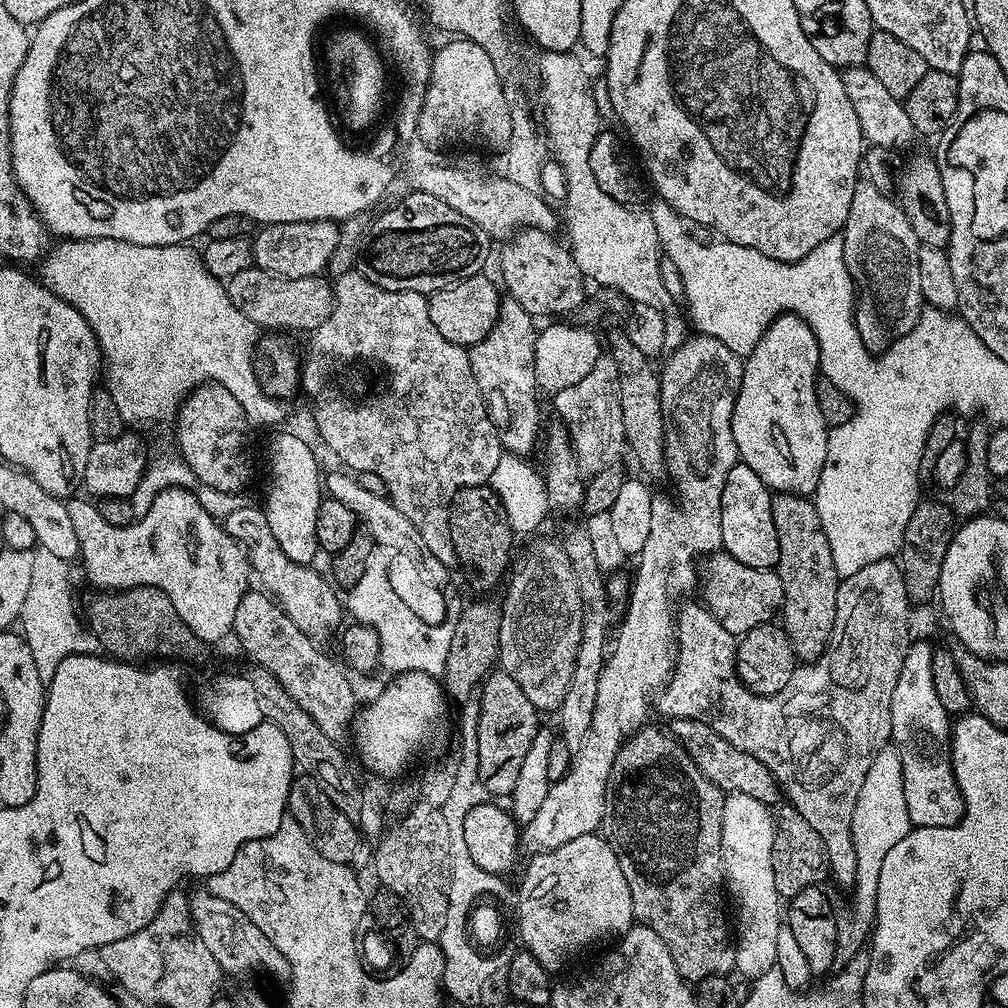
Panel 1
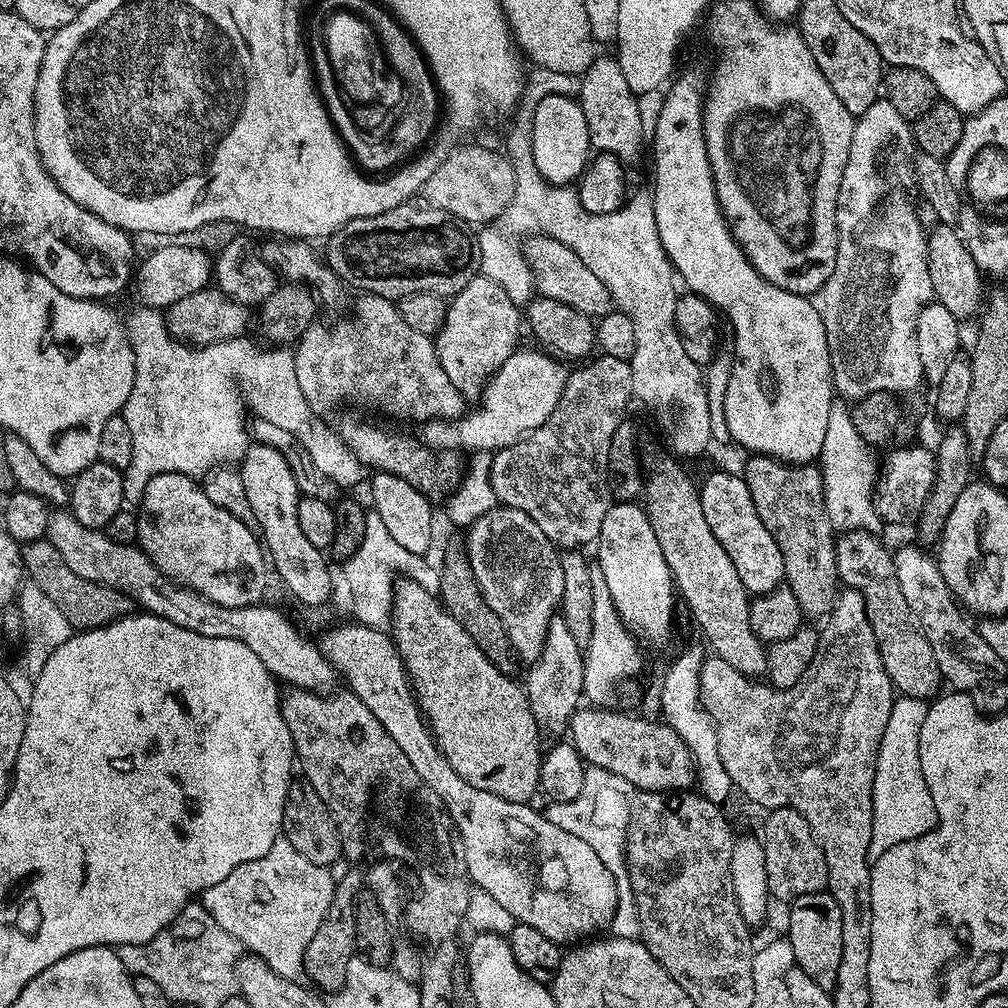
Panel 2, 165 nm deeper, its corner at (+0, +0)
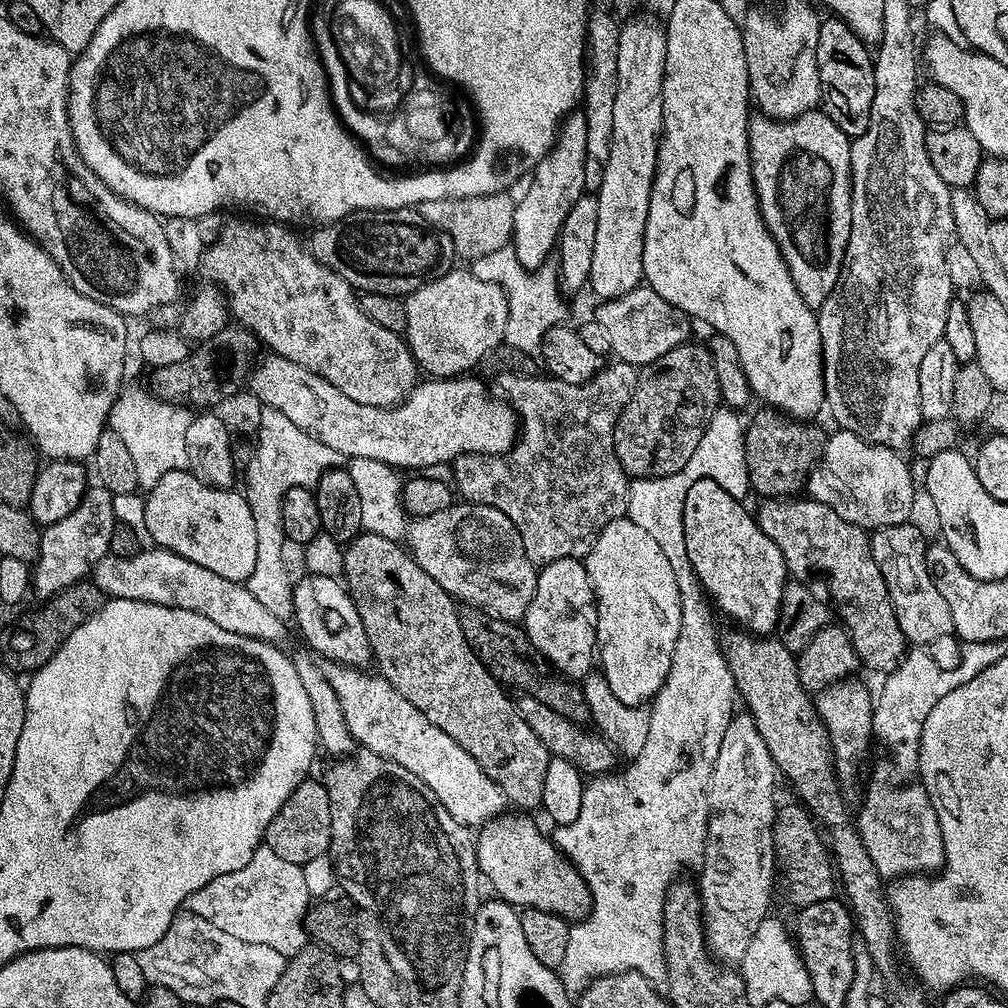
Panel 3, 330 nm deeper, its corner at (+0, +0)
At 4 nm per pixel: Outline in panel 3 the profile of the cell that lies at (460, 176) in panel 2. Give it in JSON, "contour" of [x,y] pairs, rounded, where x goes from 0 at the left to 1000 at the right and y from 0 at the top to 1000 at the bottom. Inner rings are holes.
{"contour":[[[491,190],[488,194],[469,194],[466,198],[419,200],[415,204],[415,209],[424,222],[429,222],[446,232],[453,255],[460,257],[461,254],[461,259],[467,260],[482,252],[490,252],[490,248],[505,245],[509,237],[511,206],[509,196],[500,190]]]}

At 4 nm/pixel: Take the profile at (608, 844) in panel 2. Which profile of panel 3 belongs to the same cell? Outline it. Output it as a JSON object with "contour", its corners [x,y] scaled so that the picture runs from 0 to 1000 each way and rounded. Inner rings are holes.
{"contour":[[[715,403],[708,415],[704,415],[704,423],[700,423],[700,431],[696,431],[692,446],[685,450],[685,458],[681,458],[677,466],[664,472],[637,472],[628,475],[623,482],[622,515],[637,522],[637,526],[641,526],[649,533],[649,538],[657,542],[657,550],[661,550],[665,565],[669,565],[669,573],[673,577],[677,617],[673,621],[673,637],[669,637],[669,653],[665,653],[665,669],[661,669],[661,677],[645,695],[645,724],[649,729],[643,733],[641,740],[637,740],[637,748],[626,751],[624,758],[627,759],[620,766],[588,769],[579,779],[573,813],[555,818],[550,825],[552,840],[574,863],[587,888],[587,901],[582,909],[565,920],[562,947],[554,961],[560,981],[565,986],[578,984],[592,968],[604,968],[607,964],[632,964],[648,974],[662,969],[659,949],[661,887],[674,870],[671,868],[682,857],[689,858],[698,847],[702,826],[702,781],[708,768],[708,755],[712,753],[712,740],[716,740],[716,728],[720,728],[720,720],[726,715],[726,697],[731,697],[732,688],[712,631],[710,635],[710,625],[706,621],[707,602],[681,550],[679,499],[685,482],[696,474],[724,482],[728,495],[741,497],[746,479],[742,473],[738,445],[740,421],[737,416],[734,418],[734,413],[733,408]]]}

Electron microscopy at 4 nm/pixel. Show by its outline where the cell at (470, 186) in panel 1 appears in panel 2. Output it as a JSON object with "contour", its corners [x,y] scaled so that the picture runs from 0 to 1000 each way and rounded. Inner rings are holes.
{"contour":[[[525,234],[519,243],[520,256],[528,265],[530,286],[542,296],[550,296],[550,300],[558,300],[577,312],[594,315],[608,309],[609,299],[605,288],[597,284],[595,277],[581,264],[565,244],[554,240],[545,234]]]}

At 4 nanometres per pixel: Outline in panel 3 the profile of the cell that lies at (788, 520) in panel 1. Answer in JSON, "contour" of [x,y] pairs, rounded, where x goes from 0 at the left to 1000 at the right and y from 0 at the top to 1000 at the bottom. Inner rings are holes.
{"contour":[[[754,403],[746,413],[746,418],[741,418],[738,427],[738,445],[740,446],[740,462],[742,473],[746,479],[746,488],[754,494],[786,494],[799,487],[802,472],[810,459],[813,456],[815,446],[819,442],[822,430],[816,429],[810,419],[790,417],[779,409],[773,409],[765,403]]]}

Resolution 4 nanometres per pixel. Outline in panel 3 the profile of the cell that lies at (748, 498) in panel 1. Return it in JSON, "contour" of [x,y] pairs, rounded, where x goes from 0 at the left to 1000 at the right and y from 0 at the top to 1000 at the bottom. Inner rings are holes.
{"contour":[[[696,474],[692,478],[688,478],[688,482],[685,482],[685,486],[681,490],[681,498],[679,499],[679,529],[681,530],[681,550],[685,554],[685,562],[688,565],[690,572],[694,574],[694,580],[699,588],[704,592],[705,598],[711,604],[713,602],[726,615],[731,615],[735,624],[741,625],[752,631],[761,631],[769,628],[770,618],[772,617],[772,609],[774,608],[774,598],[776,597],[776,585],[780,576],[783,574],[784,568],[782,563],[778,561],[778,551],[776,546],[772,546],[772,542],[768,538],[764,538],[764,534],[760,534],[760,530],[756,530],[756,526],[752,522],[749,511],[745,507],[738,505],[739,501],[735,497],[726,493],[725,487],[719,481],[708,478],[704,474]]]}

